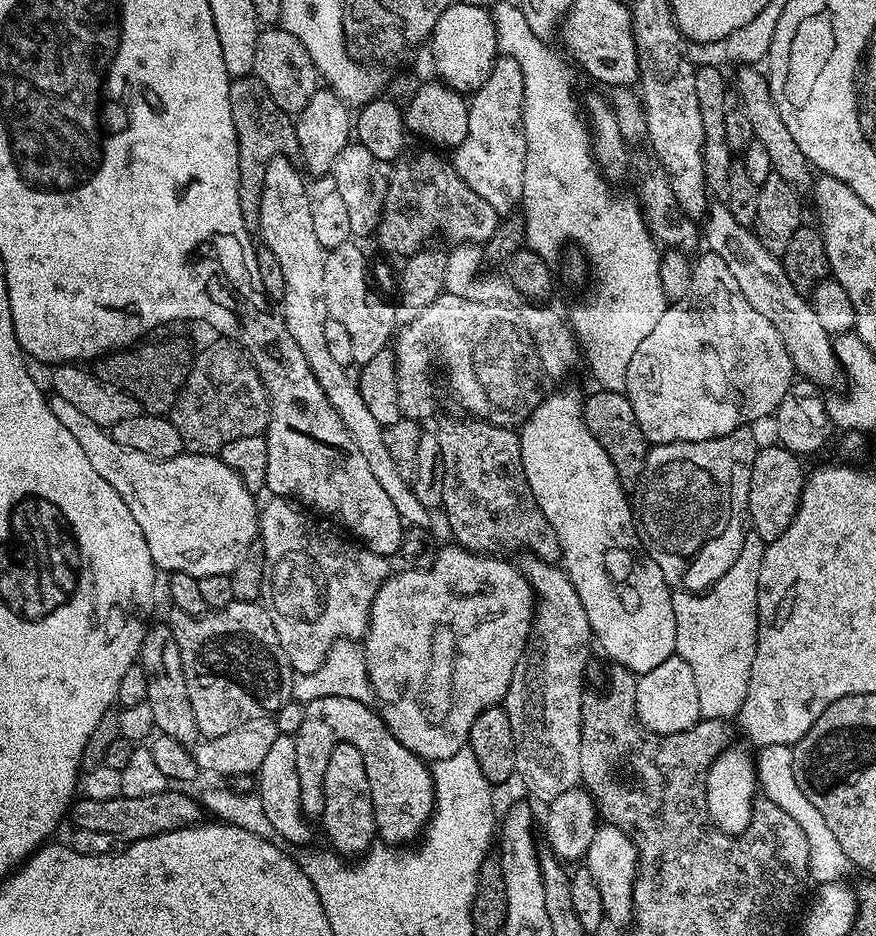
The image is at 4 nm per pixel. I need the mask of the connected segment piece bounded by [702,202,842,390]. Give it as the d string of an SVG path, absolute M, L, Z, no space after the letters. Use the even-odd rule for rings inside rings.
M724 202L709 203L702 221L702 240L707 251L718 254L718 258L726 262L726 267L738 281L738 290L742 290L746 302L750 302L750 306L754 306L754 310L758 310L758 314L762 314L762 318L766 318L766 322L770 322L770 326L778 330L778 338L782 338L790 354L793 369L803 379L810 380L823 389L839 389L842 373L832 349L833 337L814 315L805 293L796 288L790 278L786 278L783 259L770 254L770 250L766 250L766 246L762 246L762 242L756 237L755 231L751 227L740 225Z

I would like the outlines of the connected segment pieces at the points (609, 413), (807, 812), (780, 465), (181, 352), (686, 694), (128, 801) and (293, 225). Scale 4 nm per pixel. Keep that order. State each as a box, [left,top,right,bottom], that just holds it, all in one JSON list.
[[583,390,650,494],[755,744,854,885],[747,442,806,542],[94,340,194,416],[635,655,702,736],[70,792,206,842],[258,156,430,528]]

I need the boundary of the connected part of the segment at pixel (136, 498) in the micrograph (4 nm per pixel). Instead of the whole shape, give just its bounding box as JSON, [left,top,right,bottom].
[48,395,258,577]

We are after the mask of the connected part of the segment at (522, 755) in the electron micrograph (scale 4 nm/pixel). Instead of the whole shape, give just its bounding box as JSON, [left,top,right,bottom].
[502,554,594,802]

